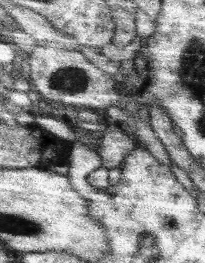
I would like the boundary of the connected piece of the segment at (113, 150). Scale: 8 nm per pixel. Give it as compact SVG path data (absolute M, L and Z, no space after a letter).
M117 126L107 128L105 134L99 134L99 146L93 146L97 154L101 154L101 166L105 168L121 168L127 158L139 148L139 142L127 136L127 128Z

